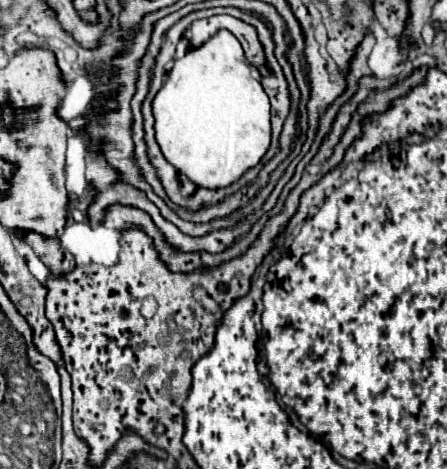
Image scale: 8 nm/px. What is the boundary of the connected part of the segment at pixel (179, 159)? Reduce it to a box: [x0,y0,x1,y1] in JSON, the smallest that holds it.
[152,31,270,189]

